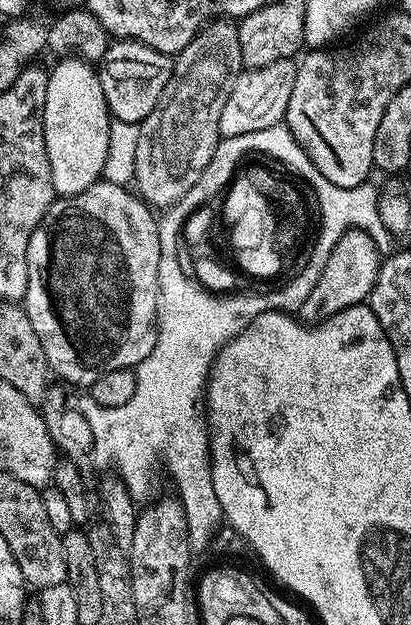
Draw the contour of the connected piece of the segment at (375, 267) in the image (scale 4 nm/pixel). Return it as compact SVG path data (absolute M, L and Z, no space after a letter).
M348 229L346 235L342 235L342 239L334 243L334 251L330 251L330 259L326 259L326 267L322 267L322 275L318 275L314 291L310 291L306 303L302 303L298 311L299 320L305 323L319 323L352 305L367 302L378 279L381 260L381 250L377 249L369 233L361 229Z

